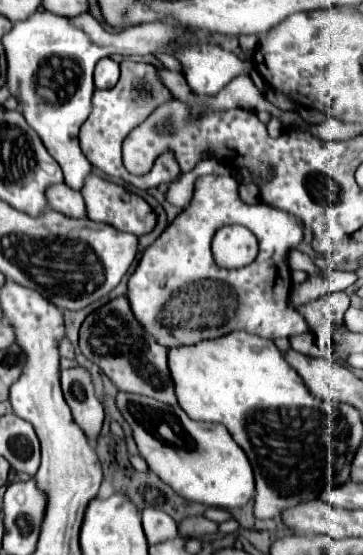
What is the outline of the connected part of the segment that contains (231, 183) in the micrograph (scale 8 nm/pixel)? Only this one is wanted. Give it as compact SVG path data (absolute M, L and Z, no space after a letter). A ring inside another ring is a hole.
M232 176L198 178L190 206L146 248L136 272L130 276L126 296L130 298L134 316L162 346L188 346L242 328L270 340L310 330L306 320L288 306L290 272L286 254L300 244L304 230L300 226L246 226L258 238L260 254L244 268L224 270L214 262L210 242L214 232L226 224L244 226L244 202L238 198L236 180ZM232 294L236 294L236 310L228 310Z

